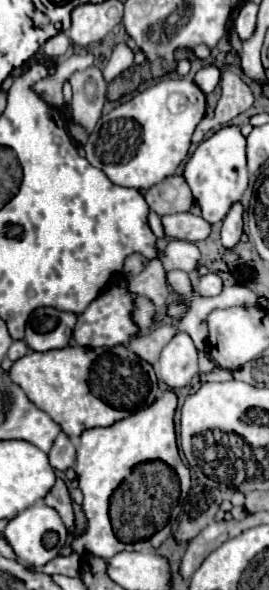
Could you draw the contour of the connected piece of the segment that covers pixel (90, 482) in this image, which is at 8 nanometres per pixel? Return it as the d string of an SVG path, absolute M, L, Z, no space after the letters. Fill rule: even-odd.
M166 390L158 400L154 400L154 404L134 412L134 416L126 416L126 420L118 420L118 424L112 424L110 428L88 428L86 432L82 432L74 468L78 476L78 486L84 494L84 516L88 520L88 526L86 534L74 536L70 544L72 552L110 558L122 550L140 550L142 544L120 544L112 532L108 518L108 500L112 492L140 462L164 460L180 476L180 498L188 496L191 488L190 470L184 466L176 448L176 430L174 430L176 400L178 400L176 394L172 390Z

